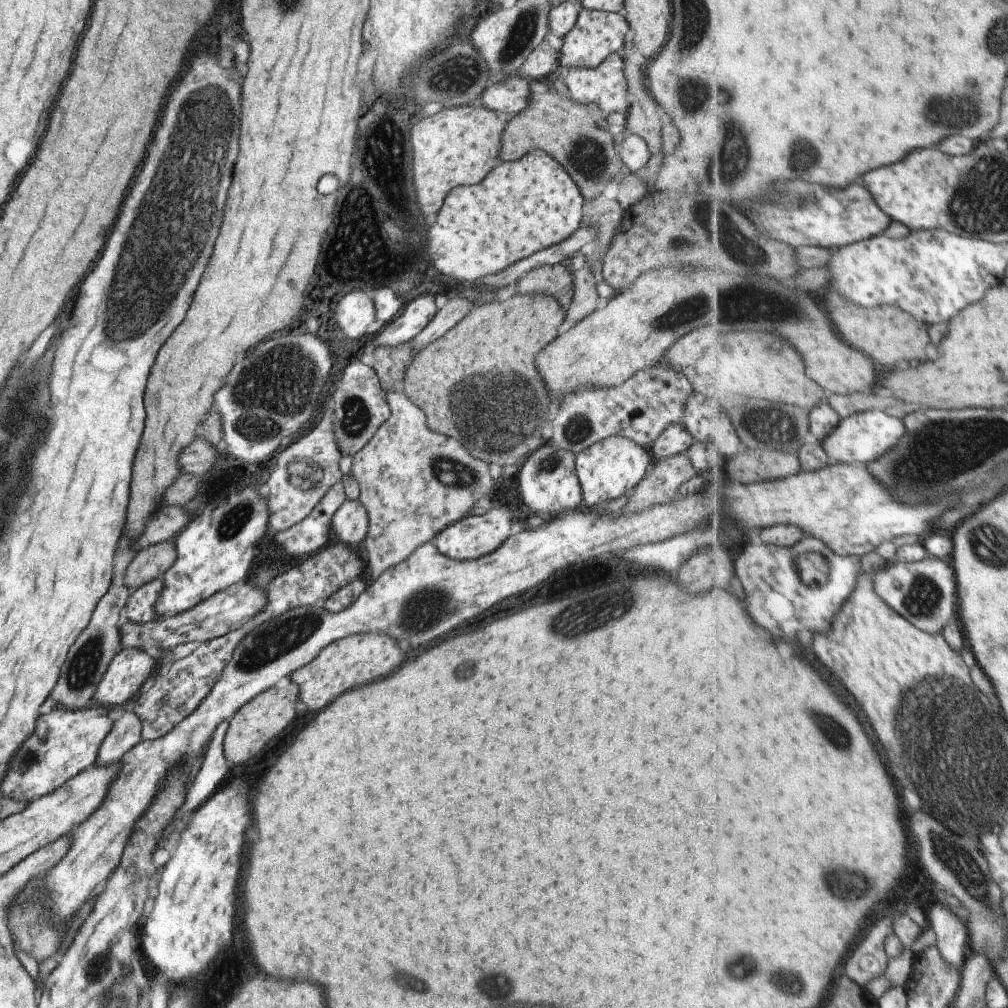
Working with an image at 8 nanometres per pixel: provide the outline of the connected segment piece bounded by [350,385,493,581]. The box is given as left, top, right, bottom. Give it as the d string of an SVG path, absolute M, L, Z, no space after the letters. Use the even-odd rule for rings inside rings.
M402 385L393 386L391 390L383 392L383 396L391 414L375 430L369 442L352 456L350 472L359 488L357 500L367 512L368 527L363 539L367 566L366 574L362 574L360 578L368 581L383 570L397 566L415 547L431 541L435 534L469 515L474 502L483 495L489 495L493 488L493 480L489 477L487 468L489 453L472 448L467 452L457 440L427 430L423 411L407 400Z

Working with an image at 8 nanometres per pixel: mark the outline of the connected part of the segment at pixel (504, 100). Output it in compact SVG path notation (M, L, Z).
M516 75L493 81L481 94L477 103L483 108L510 118L521 112L529 102L529 78Z

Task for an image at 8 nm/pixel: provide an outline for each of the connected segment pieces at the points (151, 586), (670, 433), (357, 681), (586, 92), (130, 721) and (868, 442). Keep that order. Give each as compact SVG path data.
M153 578L130 589L125 607L126 619L144 623L161 618L161 616L155 616L155 610L153 610L153 604L161 592L161 582L163 582L162 578Z
M681 423L667 425L652 442L649 452L654 460L669 458L679 453L686 453L693 440L687 428Z
M361 633L347 635L324 646L317 656L293 670L290 680L298 686L298 706L301 711L319 712L341 692L373 682L381 676L391 674L403 662L403 652L397 648L395 640L386 634Z
M611 53L603 62L592 68L575 67L570 68L567 76L563 79L570 98L577 104L595 104L603 112L609 115L612 112L622 112L628 106L627 92L628 86L626 78L622 72L624 62L619 54Z
M123 712L121 718L112 722L92 766L107 766L117 762L123 753L140 741L140 728L139 718L133 712Z
M880 408L873 411L857 412L849 418L842 418L835 430L831 430L829 436L819 443L825 449L828 456L837 463L859 463L869 464L885 456L885 452L891 452L893 448L898 448L899 438L907 434L907 426L903 419L899 419L889 414L885 414Z

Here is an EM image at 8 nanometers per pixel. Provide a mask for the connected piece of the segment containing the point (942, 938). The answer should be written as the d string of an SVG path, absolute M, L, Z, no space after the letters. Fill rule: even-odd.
M933 903L927 926L932 927L936 934L936 945L941 950L941 956L949 964L949 968L959 968L963 970L966 963L965 946L969 936L969 926L967 921L960 920L953 909L943 906L940 903Z

